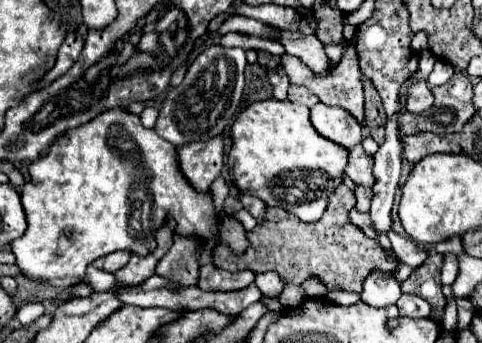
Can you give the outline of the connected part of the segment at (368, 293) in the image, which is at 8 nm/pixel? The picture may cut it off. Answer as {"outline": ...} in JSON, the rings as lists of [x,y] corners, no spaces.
{"outline":[[[371,274],[363,284],[361,300],[369,306],[389,306],[395,304],[401,296],[401,288],[395,278],[387,278],[387,274]]]}

